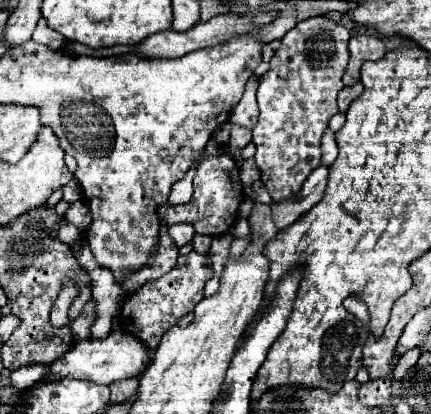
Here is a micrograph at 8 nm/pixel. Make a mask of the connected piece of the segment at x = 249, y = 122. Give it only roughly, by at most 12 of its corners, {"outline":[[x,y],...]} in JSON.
{"outline":[[250,77],[230,123],[254,129],[258,123],[258,77]]}

